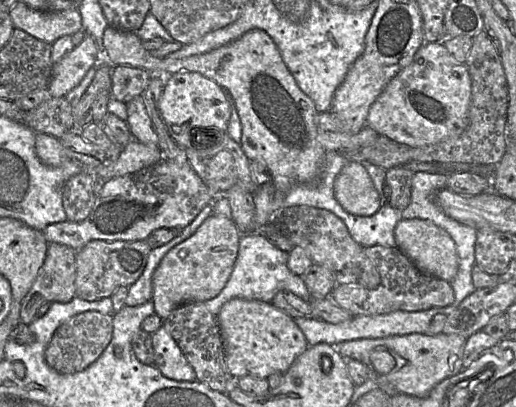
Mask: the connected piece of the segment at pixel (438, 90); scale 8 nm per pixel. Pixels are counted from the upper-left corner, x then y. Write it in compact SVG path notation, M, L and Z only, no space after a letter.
M443 41L424 42L415 52L411 62L400 70L387 84L372 104L366 124L379 135L411 147L421 147L440 142L460 134L468 125L471 99L471 78L467 66L448 52Z

